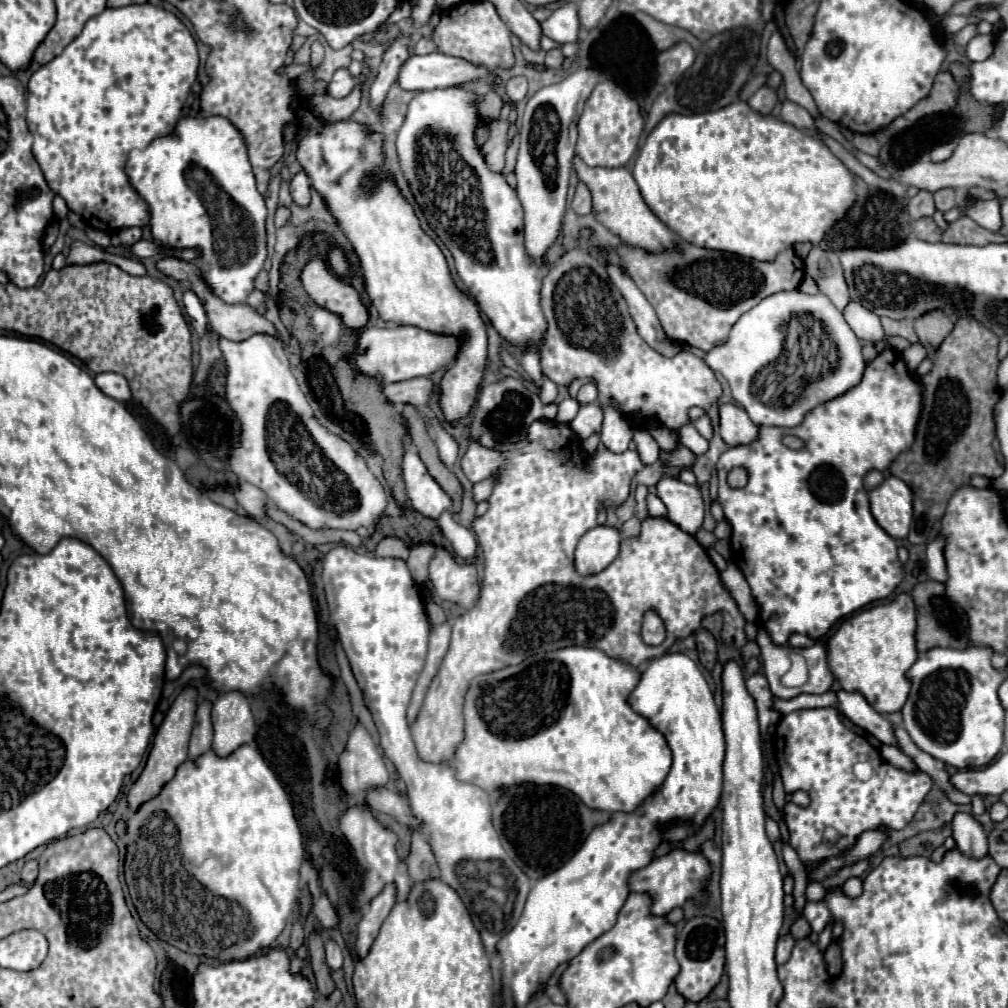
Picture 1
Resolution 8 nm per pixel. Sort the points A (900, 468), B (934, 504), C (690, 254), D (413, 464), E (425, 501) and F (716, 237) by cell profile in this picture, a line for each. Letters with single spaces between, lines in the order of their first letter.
A B
C
D E
F

